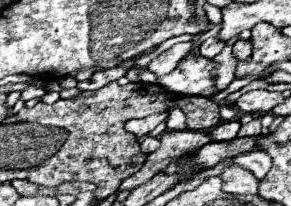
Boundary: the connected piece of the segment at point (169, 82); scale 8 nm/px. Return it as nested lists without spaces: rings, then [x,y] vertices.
[[[191,53],[179,61],[179,65],[173,73],[159,77],[157,83],[177,95],[211,97],[213,93],[217,93],[217,89],[213,87],[213,81],[211,81],[213,67],[215,67],[213,61]]]

